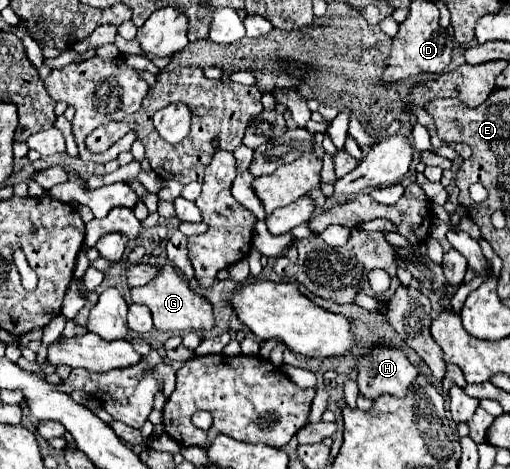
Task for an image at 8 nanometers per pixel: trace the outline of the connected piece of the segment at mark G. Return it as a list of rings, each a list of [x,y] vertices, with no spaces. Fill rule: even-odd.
[[[162,265],[158,275],[150,283],[142,287],[132,287],[130,299],[134,303],[146,305],[152,311],[154,327],[160,331],[206,331],[214,327],[212,305],[196,295],[172,265]]]

